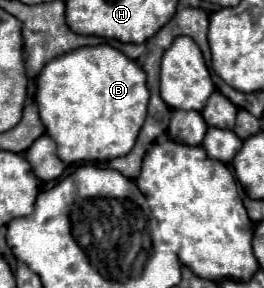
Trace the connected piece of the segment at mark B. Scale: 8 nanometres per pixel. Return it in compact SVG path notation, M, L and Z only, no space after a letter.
M108 44L76 48L72 52L66 52L64 56L58 56L56 60L50 60L38 76L36 90L40 120L46 126L46 134L56 140L58 156L60 160L64 160L64 164L108 162L112 158L126 156L132 150L136 136L144 124L148 98L150 92L146 86L146 72L136 60L130 60L126 54Z

